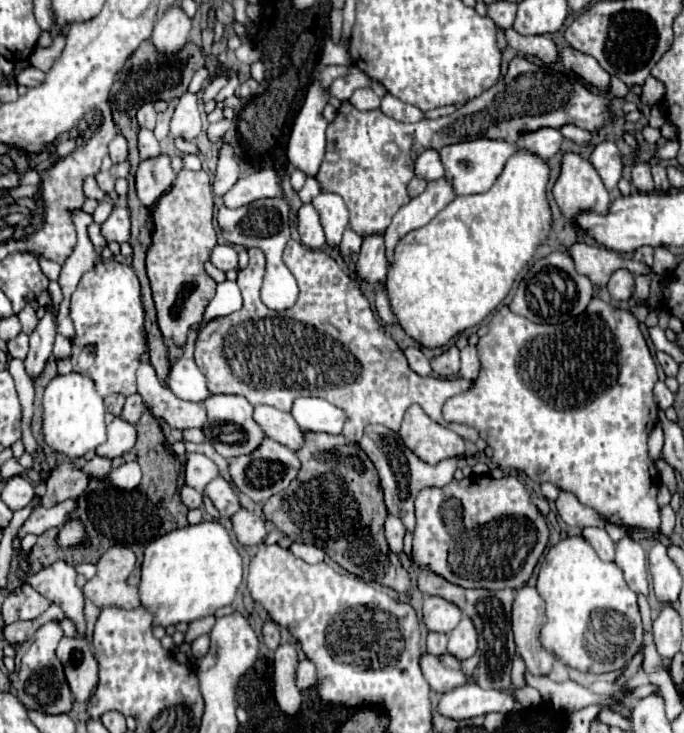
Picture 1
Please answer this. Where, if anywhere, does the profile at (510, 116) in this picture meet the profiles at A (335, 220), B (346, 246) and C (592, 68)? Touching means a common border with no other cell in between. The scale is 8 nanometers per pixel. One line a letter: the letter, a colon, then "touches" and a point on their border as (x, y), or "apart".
A: touches (343, 202)
B: touches (356, 231)
C: touches (576, 75)

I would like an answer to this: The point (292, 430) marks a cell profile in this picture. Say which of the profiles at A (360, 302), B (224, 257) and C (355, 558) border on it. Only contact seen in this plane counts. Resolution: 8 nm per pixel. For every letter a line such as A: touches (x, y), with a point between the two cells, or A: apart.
A: touches (279, 409)
B: apart
C: touches (304, 441)

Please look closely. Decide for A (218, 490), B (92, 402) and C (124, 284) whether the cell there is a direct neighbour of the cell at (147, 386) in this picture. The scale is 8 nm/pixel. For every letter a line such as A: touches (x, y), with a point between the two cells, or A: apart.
A: apart
B: apart
C: touches (136, 377)

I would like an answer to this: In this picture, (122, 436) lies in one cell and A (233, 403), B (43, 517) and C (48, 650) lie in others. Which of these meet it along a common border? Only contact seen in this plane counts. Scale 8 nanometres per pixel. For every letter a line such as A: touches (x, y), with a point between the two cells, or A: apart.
A: apart
B: apart
C: apart

